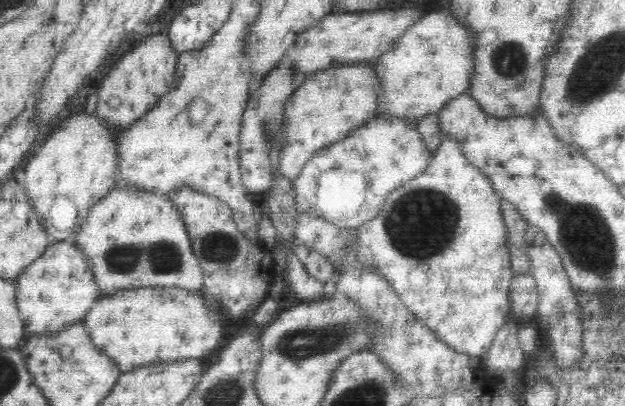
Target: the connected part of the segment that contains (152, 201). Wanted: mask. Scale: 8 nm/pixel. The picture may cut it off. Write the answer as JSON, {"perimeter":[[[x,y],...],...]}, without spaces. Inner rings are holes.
{"perimeter":[[[116,187],[90,208],[86,225],[74,235],[72,242],[79,247],[93,273],[94,283],[102,296],[128,289],[176,288],[199,293],[203,289],[203,271],[192,253],[189,237],[181,214],[166,195],[137,191],[133,187]]]}

